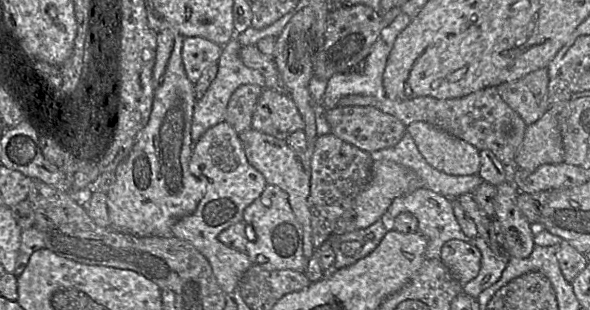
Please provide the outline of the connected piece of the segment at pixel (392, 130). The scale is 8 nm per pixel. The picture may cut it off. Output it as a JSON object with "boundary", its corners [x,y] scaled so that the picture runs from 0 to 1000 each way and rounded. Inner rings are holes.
{"boundary":[[[578,342],[554,352],[559,429],[625,497],[668,474],[688,432],[688,403],[671,377],[631,342]]]}

